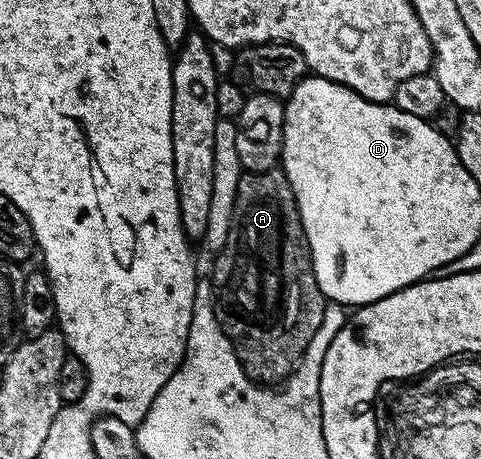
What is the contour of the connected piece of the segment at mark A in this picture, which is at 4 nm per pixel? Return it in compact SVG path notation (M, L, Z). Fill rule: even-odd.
M282 167L243 173L241 182L237 182L235 209L222 255L223 268L217 269L213 275L215 313L217 322L221 322L221 330L225 330L237 358L252 380L263 384L286 381L303 359L313 334L317 334L329 301L321 286L317 286L303 223L295 209L293 186L289 186L289 178Z

